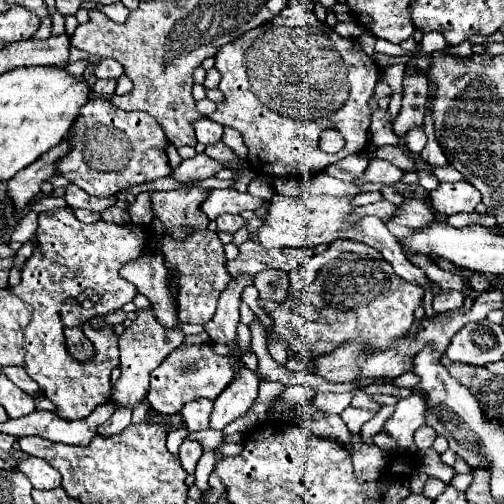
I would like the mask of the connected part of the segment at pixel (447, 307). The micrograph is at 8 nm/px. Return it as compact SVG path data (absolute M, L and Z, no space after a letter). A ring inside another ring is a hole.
M445 289L443 295L439 295L439 299L433 301L433 309L435 309L437 313L459 309L459 307L463 305L465 297L467 297L465 291L451 291L451 289Z

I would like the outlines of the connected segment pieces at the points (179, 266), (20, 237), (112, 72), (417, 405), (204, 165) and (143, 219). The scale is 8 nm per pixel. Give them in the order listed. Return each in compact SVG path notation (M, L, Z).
M199 229L187 235L183 241L175 239L173 235L165 235L161 249L165 257L165 267L175 271L179 321L204 326L215 314L219 296L231 280L225 269L227 259L223 253L223 243L217 237L217 231Z
M29 211L21 221L19 225L15 227L15 241L29 241L31 237L35 237L35 231L37 231L37 213L35 211Z
M101 59L97 65L93 65L93 73L95 73L95 77L113 77L113 79L117 79L117 77L123 75L123 67L115 59Z
M409 395L397 403L395 413L383 425L383 431L389 433L399 443L401 451L417 453L413 433L417 427L421 427L425 423L423 411L425 411L425 403L423 403L421 395Z
M203 153L203 155L195 155L191 159L183 159L175 169L171 169L169 177L179 183L195 183L195 181L203 181L203 179L215 175L223 167L227 167L227 165L221 165Z
M152 193L138 195L135 202L130 206L129 213L132 223L143 226L148 226L151 224L153 213L150 194Z

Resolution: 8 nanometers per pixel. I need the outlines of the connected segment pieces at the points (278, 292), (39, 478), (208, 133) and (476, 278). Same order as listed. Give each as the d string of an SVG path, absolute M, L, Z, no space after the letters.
M263 271L255 277L253 285L259 289L259 297L281 301L283 297L287 297L289 275L283 271Z
M39 457L23 459L23 463L19 463L17 469L23 471L31 479L31 485L35 489L47 489L49 491L49 489L61 487L59 471L55 471L45 459L39 459Z
M203 117L199 121L193 123L195 127L195 135L197 135L197 141L203 143L203 145L215 145L221 141L223 137L223 127L215 121L211 121L209 117Z
M473 273L473 275L469 275L469 287L483 293L483 291L491 289L491 281L483 273Z

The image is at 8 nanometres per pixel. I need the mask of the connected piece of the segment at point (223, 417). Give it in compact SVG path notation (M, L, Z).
M233 349L229 353L229 357L237 361L235 377L223 389L223 393L219 393L215 399L215 409L213 409L211 421L209 421L211 429L223 429L233 419L241 417L253 405L253 401L257 397L257 385L259 383L257 383L255 373L245 367L237 349Z

